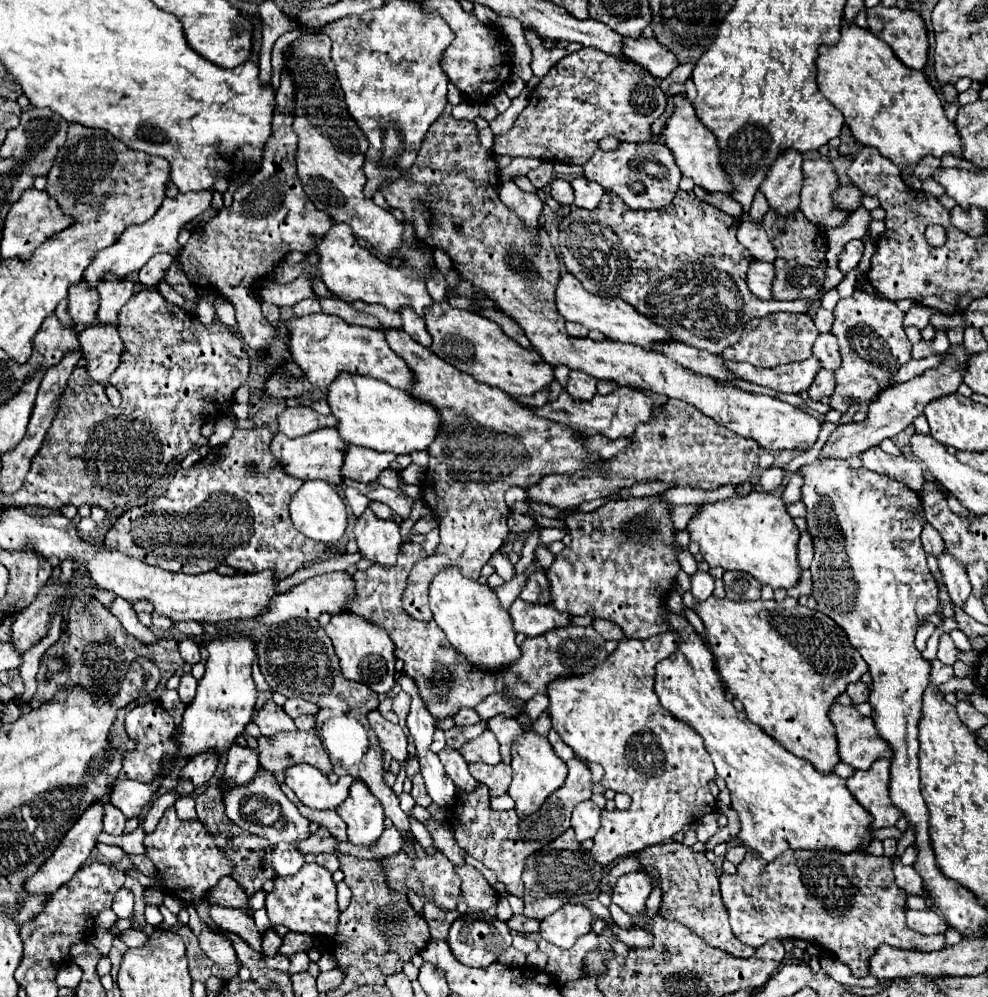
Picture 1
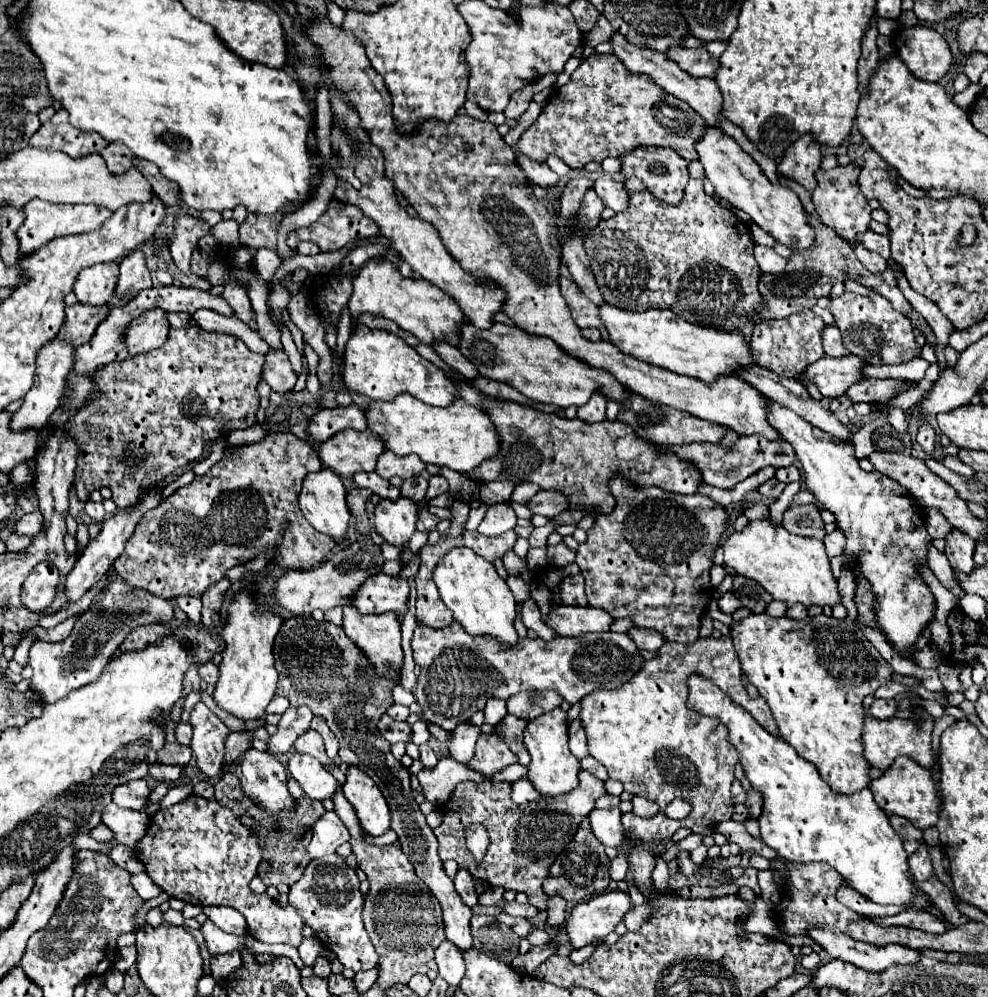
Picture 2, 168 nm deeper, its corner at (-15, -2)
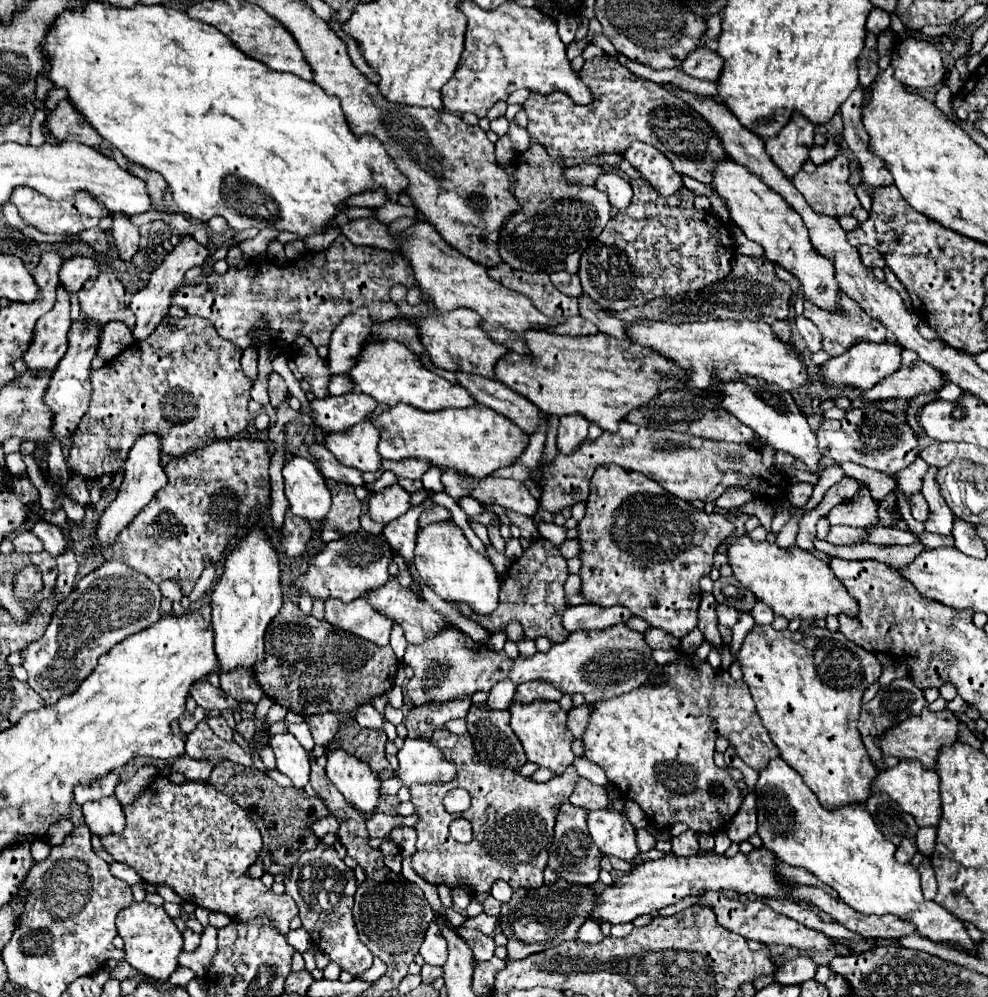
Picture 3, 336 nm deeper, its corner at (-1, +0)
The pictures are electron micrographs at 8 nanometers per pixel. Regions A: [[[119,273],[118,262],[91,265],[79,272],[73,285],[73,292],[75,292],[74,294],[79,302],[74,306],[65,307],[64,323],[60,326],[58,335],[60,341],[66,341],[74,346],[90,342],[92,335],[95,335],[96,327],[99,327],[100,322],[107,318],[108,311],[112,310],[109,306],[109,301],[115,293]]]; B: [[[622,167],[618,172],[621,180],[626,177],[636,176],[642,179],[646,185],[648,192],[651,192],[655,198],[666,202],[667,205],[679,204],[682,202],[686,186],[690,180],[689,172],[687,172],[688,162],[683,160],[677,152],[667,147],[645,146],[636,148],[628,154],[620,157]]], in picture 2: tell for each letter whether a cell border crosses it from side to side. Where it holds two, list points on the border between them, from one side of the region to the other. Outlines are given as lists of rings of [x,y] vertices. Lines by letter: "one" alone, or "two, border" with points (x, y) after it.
A: two, border (79, 302), (92, 305), (108, 305)
B: one

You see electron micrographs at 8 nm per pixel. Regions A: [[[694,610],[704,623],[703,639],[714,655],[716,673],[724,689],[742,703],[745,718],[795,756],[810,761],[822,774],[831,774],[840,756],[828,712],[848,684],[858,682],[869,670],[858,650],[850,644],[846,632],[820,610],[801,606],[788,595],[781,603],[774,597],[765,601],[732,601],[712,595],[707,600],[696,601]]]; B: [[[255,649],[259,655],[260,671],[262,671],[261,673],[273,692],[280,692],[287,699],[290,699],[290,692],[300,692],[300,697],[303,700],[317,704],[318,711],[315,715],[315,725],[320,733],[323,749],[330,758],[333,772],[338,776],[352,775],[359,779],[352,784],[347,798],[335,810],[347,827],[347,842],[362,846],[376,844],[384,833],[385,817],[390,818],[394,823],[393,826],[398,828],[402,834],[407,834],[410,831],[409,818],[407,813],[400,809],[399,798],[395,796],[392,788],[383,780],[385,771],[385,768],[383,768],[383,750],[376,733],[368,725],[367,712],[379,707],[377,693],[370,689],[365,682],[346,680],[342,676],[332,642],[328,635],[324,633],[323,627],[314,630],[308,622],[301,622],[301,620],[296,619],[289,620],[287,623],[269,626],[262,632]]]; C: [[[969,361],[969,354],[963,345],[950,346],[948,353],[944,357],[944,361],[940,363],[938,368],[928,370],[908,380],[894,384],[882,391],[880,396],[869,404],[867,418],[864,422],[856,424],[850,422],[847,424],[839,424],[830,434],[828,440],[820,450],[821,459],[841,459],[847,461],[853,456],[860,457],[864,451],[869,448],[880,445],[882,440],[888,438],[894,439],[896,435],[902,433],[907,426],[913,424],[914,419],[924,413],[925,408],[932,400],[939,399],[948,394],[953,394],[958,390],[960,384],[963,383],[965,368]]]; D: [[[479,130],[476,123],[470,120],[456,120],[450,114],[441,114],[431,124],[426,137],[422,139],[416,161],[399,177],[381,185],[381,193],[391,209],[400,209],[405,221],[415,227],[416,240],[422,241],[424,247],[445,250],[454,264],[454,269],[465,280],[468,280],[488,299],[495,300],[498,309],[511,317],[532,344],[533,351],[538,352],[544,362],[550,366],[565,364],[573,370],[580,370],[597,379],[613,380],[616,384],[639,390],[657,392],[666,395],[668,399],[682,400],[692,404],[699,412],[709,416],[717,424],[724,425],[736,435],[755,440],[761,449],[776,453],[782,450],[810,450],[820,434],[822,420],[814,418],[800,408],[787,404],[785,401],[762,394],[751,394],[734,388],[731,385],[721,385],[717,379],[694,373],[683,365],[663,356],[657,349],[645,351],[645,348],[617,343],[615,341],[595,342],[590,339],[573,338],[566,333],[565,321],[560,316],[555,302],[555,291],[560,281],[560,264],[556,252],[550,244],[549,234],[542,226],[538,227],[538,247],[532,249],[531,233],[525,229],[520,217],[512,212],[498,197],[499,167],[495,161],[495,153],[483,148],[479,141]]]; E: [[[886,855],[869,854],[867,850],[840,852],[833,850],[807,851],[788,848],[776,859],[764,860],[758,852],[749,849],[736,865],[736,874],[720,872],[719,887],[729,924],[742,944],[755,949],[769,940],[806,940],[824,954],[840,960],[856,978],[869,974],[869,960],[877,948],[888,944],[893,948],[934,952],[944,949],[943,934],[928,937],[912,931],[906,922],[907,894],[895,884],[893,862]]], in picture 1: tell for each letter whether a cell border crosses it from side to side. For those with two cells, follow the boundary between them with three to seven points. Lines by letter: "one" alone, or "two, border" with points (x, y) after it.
A: one
B: two, border (359, 780), (367, 785), (368, 790), (379, 801), (385, 816)
C: one
D: one
E: one

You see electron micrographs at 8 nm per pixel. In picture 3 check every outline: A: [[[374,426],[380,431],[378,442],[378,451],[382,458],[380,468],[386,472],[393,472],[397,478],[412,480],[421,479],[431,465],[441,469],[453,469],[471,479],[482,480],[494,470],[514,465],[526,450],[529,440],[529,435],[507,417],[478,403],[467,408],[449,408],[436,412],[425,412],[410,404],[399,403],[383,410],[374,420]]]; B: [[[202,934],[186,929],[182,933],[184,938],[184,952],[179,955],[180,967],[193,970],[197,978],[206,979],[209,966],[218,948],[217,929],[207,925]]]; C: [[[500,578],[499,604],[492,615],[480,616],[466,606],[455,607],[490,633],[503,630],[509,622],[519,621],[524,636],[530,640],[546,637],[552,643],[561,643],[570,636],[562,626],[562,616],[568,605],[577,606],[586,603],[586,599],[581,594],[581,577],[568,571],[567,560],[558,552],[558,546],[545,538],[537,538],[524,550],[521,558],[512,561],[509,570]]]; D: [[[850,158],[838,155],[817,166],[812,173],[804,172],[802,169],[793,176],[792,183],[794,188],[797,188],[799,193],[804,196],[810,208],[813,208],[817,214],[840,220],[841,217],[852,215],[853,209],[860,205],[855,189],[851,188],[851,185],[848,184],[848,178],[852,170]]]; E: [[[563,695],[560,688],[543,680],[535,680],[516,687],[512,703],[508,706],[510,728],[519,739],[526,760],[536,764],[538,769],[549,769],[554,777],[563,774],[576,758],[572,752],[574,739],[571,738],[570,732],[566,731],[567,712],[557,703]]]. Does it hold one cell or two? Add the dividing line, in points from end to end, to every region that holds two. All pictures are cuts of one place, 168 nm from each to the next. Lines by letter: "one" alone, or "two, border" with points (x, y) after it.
A: two, border (382, 459), (419, 458), (424, 459), (430, 465)
B: two, border (202, 934), (199, 945), (193, 951), (184, 952)
C: two, border (570, 573), (563, 585), (564, 598), (568, 604)
D: one
E: two, border (556, 701), (534, 699), (528, 703), (512, 703)

